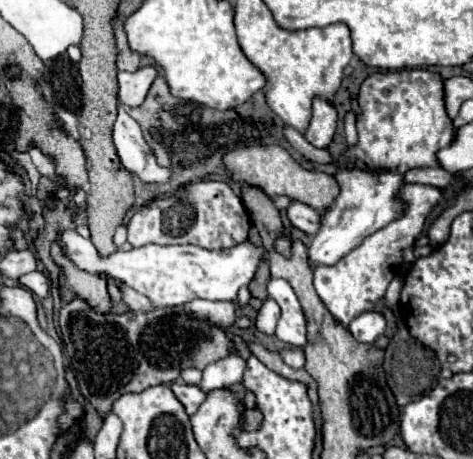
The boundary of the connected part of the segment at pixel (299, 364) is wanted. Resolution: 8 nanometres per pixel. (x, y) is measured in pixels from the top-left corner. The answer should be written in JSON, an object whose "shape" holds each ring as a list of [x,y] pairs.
{"shape":[[[286,349],[286,351],[282,351],[282,359],[292,369],[302,369],[304,367],[304,361],[306,361],[302,349]]]}

